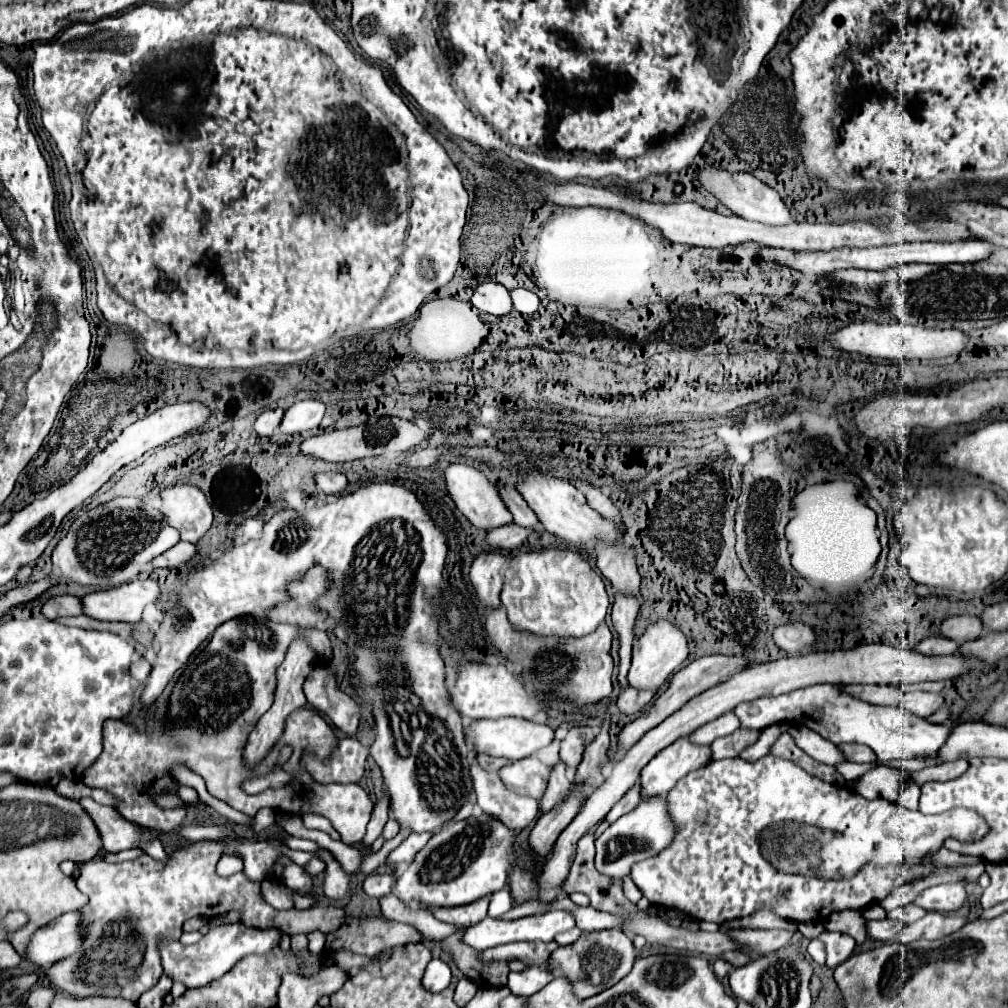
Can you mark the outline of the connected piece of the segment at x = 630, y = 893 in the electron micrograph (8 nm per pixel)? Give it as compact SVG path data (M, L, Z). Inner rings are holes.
M629 875L623 879L623 891L625 891L625 897L631 899L631 903L637 903L641 899L641 891L637 889L637 885L633 883L633 879Z

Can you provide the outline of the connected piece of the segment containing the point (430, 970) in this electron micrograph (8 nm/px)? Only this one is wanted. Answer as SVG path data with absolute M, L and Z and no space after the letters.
M431 959L423 975L423 987L431 993L439 993L449 985L449 981L451 981L449 965L441 959Z

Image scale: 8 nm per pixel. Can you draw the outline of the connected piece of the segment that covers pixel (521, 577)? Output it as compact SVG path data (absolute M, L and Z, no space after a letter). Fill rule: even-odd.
M567 549L527 551L513 557L505 571L501 603L515 631L557 637L585 637L593 633L605 621L609 607L601 575L579 553Z

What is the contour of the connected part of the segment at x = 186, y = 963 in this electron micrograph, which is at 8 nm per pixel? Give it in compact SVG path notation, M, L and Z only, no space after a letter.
M233 923L233 925L213 927L195 945L183 945L181 941L173 941L173 939L159 939L159 955L165 973L173 981L183 981L191 989L191 987L203 987L223 977L229 969L233 969L241 959L249 955L267 955L271 949L275 949L281 943L281 937L283 931L279 927L259 929L259 927L247 927L243 923Z

